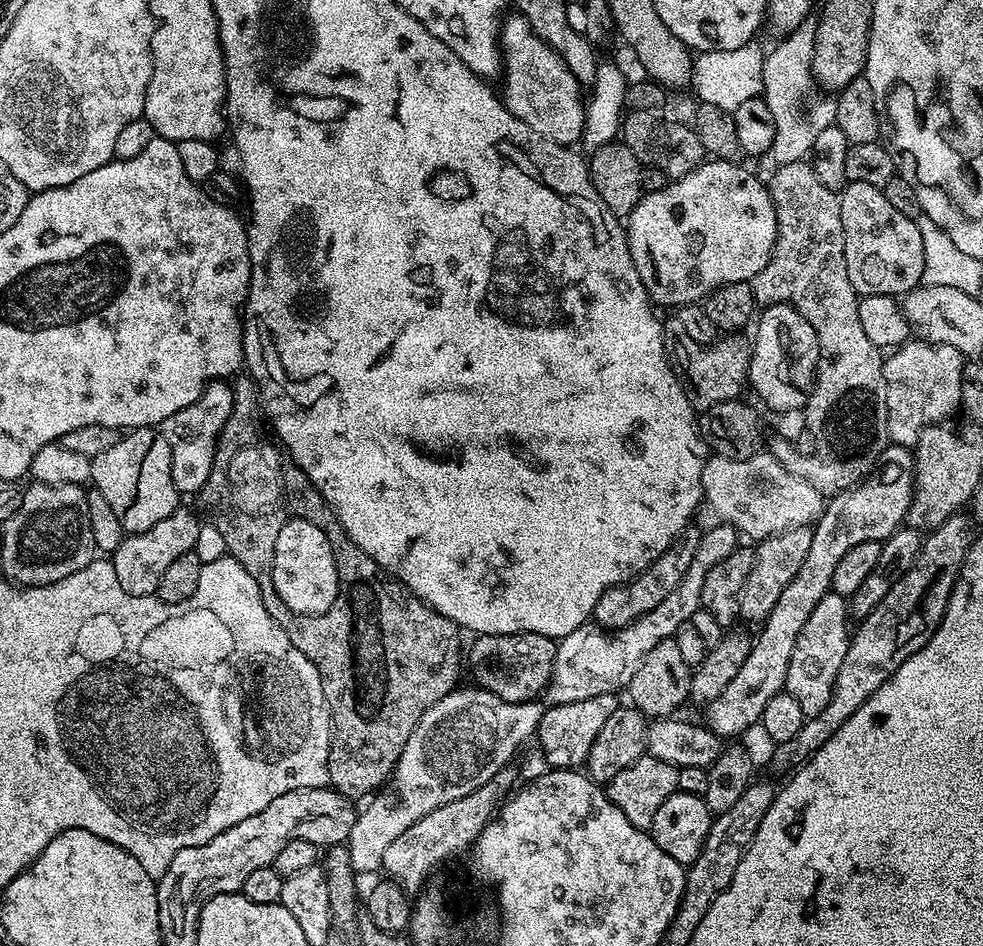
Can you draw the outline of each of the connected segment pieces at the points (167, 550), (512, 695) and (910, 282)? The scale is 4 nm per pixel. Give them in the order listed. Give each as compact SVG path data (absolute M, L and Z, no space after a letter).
M180 506L174 514L170 514L170 518L162 518L162 522L154 522L150 530L125 535L118 550L110 556L114 574L118 582L122 582L122 590L135 596L153 595L158 582L162 582L162 574L166 574L166 569L178 558L182 558L182 554L191 552L197 547L196 539L200 536L201 520L201 517L197 516L187 512L184 506Z
M519 632L518 634L502 634L501 636L476 636L473 644L466 648L466 666L472 670L472 676L479 687L484 688L505 699L506 702L522 703L537 699L551 680L557 641L551 636Z
M848 182L843 191L839 193L840 213L842 214L842 234L844 235L844 253L846 254L846 274L850 274L850 282L854 286L857 296L895 296L903 297L914 288L921 287L924 278L924 251L922 250L922 234L918 230L916 220L906 218L906 214L901 214L899 210L894 210L890 202L886 202L886 194L879 188L870 186L866 182Z

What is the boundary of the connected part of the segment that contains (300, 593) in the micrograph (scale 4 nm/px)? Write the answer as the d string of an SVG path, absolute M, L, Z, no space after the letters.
M290 519L278 532L272 567L275 590L290 611L302 615L321 615L334 604L339 591L337 564L329 536L312 520Z

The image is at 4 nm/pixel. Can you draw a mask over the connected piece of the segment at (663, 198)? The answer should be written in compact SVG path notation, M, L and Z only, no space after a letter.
M709 159L696 167L690 174L673 179L662 190L644 192L640 197L638 206L626 218L626 231L628 234L628 249L634 258L634 266L638 270L638 278L646 286L649 296L652 297L653 305L665 304L668 310L675 310L681 304L698 304L708 297L714 290L726 286L730 282L752 281L762 269L770 262L772 247L776 244L776 211L772 195L768 193L767 183L759 180L752 172L743 168L743 163L730 160Z

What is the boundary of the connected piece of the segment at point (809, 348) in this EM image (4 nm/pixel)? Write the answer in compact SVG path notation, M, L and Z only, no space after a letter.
M769 304L759 313L755 321L756 341L750 344L748 358L748 384L760 395L760 400L768 408L776 412L799 413L808 403L808 395L816 383L816 367L820 361L818 334L814 334L814 326L802 318L802 314L789 304Z

